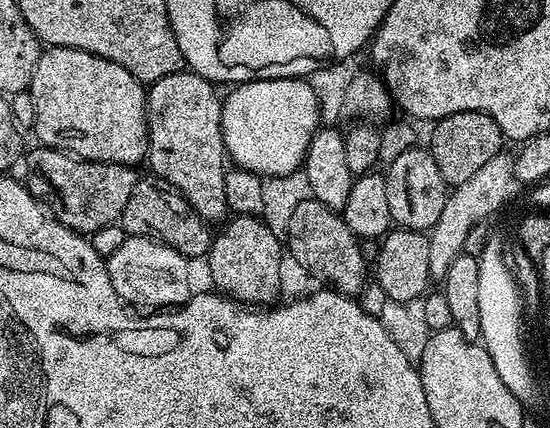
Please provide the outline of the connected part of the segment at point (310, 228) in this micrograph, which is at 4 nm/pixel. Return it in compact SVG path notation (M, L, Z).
M315 198L304 199L296 205L284 238L287 252L303 268L313 276L322 278L337 292L351 297L363 290L368 279L366 278L368 263L362 257L360 242L339 212L326 208Z

